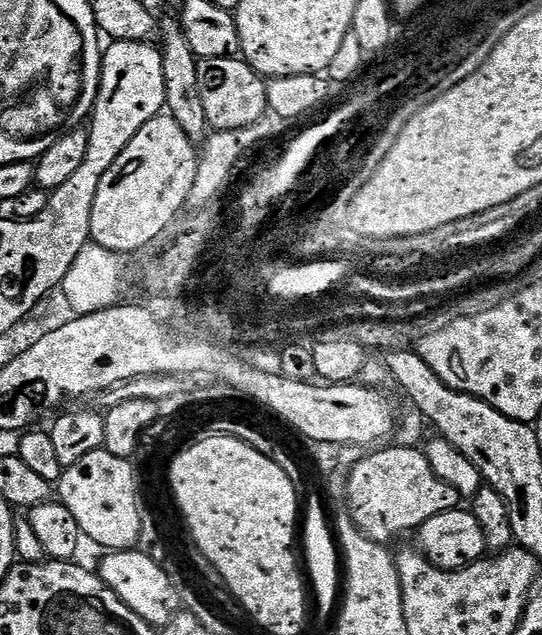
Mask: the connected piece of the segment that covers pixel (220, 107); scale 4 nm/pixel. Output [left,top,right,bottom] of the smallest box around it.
[198,56,268,134]

